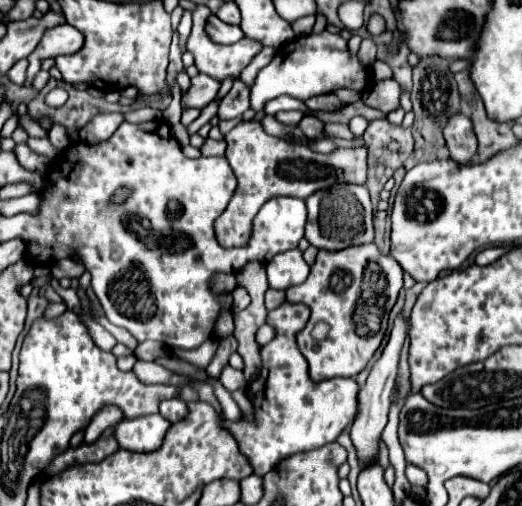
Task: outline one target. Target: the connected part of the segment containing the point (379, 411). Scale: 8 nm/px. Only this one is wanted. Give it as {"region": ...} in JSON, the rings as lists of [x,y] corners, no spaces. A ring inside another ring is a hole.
{"region":[[[400,312],[394,320],[394,328],[390,332],[390,340],[382,352],[382,356],[378,358],[378,362],[374,362],[370,376],[366,380],[364,386],[360,386],[358,392],[358,412],[356,418],[350,426],[350,438],[358,450],[358,458],[360,464],[368,464],[370,460],[374,460],[378,456],[378,442],[380,442],[380,434],[388,422],[388,410],[390,410],[390,394],[394,390],[394,380],[396,380],[396,370],[398,370],[398,360],[400,360],[400,352],[406,340],[406,332],[408,332],[408,320],[404,318],[404,314]]]}

